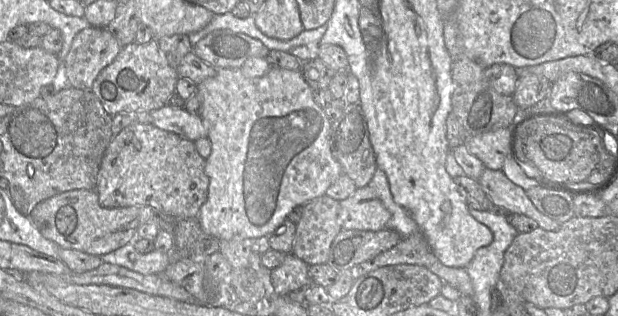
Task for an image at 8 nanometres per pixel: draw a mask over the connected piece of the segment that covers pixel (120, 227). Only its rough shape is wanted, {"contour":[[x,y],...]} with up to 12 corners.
{"contour":[[95,189],[38,203],[30,219],[60,248],[102,256],[154,223],[178,219],[149,205],[106,208]]}

